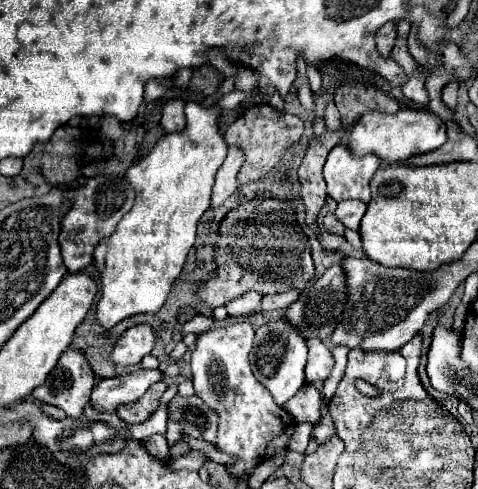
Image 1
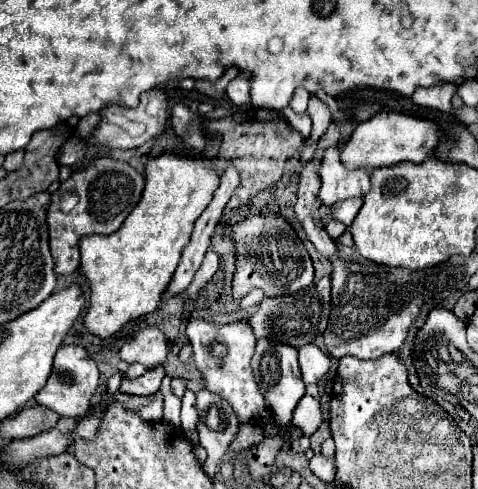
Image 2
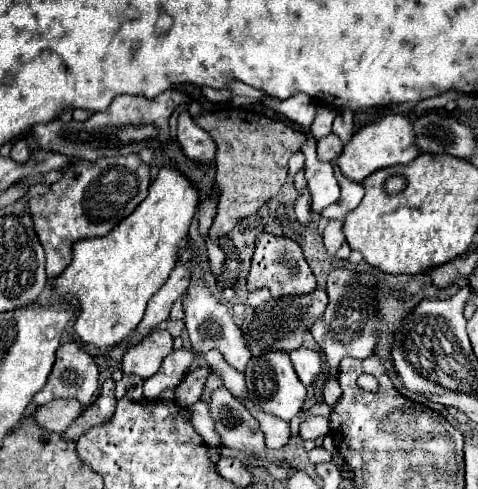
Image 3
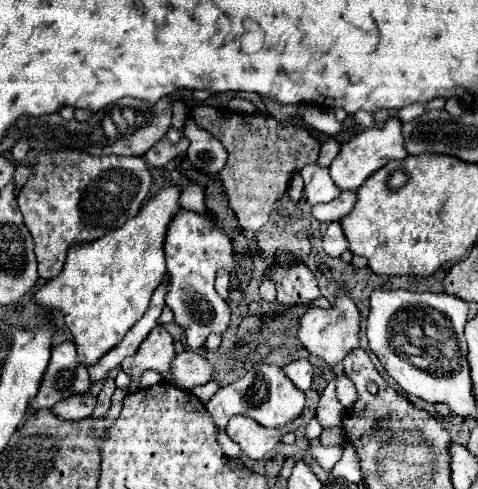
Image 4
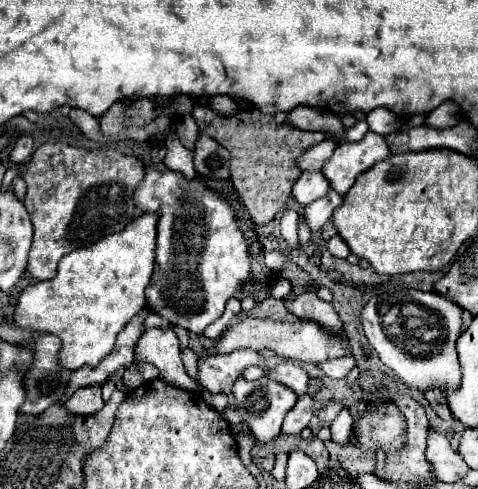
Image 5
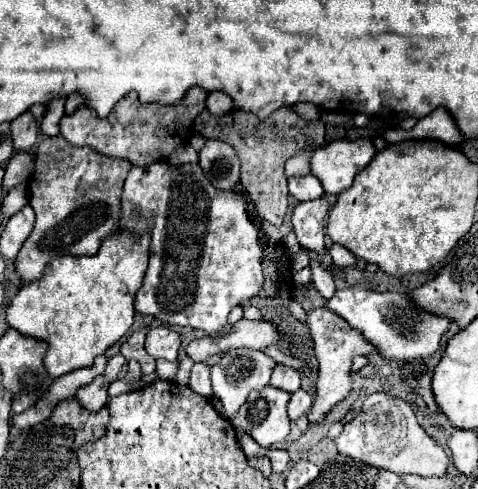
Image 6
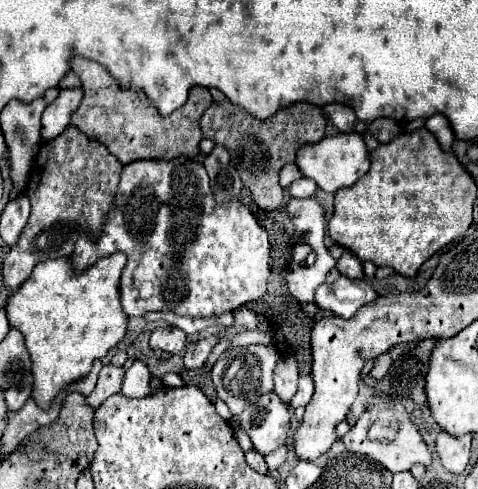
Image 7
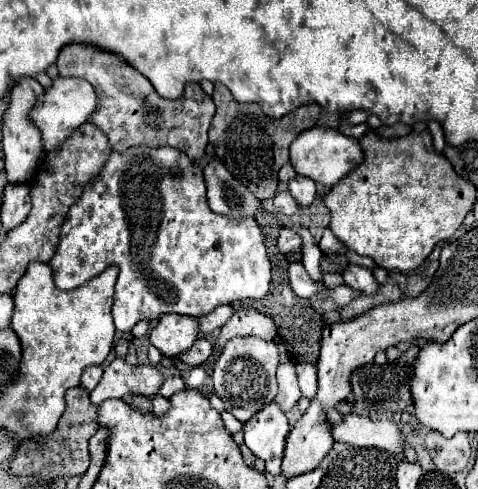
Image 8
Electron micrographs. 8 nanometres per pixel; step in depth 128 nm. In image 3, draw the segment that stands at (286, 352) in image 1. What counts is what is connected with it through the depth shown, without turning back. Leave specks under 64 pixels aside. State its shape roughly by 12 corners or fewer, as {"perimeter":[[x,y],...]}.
{"perimeter":[[286,352],[244,370],[252,404],[290,422],[306,388]]}

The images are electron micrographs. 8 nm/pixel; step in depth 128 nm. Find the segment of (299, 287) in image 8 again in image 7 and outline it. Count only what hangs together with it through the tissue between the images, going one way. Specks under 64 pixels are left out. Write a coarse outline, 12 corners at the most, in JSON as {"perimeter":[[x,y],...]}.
{"perimeter":[[340,276],[320,284],[314,296],[322,310],[352,318],[376,300],[366,280]]}

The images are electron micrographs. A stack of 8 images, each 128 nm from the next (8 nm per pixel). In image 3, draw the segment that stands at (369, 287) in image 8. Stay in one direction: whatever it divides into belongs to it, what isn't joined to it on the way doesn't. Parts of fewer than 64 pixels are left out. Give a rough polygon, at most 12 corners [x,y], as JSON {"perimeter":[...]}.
{"perimeter":[[340,220],[322,232],[324,248],[334,256],[346,242]]}

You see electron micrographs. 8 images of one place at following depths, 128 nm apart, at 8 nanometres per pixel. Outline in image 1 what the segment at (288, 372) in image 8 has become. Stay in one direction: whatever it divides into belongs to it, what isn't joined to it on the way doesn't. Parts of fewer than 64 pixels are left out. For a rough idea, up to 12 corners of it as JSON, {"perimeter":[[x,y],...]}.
{"perimeter":[[316,338],[308,340],[306,382],[326,380],[332,352]]}

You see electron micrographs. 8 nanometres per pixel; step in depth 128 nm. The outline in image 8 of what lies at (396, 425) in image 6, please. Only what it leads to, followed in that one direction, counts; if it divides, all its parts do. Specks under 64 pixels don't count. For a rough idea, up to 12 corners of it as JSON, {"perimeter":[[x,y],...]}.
{"perimeter":[[346,414],[330,422],[336,442],[406,458],[400,428],[388,418]]}

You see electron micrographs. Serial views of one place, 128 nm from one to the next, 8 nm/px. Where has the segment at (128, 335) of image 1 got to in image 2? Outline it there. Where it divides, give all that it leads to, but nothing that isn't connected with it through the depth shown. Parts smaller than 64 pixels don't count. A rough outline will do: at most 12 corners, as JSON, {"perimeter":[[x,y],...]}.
{"perimeter":[[158,328],[140,330],[120,350],[128,364],[148,370],[168,356],[168,340]]}

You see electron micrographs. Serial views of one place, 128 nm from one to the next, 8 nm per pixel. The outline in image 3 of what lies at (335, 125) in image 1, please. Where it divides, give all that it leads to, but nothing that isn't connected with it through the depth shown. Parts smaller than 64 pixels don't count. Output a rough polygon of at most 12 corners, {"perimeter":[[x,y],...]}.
{"perimeter":[[336,134],[318,140],[318,158],[330,162],[344,144]]}

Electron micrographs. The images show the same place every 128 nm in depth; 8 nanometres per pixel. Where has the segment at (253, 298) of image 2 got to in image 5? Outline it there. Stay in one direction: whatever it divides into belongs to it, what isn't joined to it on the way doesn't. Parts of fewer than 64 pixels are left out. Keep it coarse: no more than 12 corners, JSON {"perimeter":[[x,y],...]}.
{"perimeter":[[284,278],[272,284],[272,296],[284,298],[290,294],[292,284]]}

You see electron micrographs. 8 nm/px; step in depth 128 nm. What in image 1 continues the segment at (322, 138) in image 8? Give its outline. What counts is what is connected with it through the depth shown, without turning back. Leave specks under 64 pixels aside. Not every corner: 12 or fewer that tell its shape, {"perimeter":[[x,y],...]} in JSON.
{"perimeter":[[428,110],[368,112],[350,132],[354,158],[386,164],[432,152],[446,124]]}

